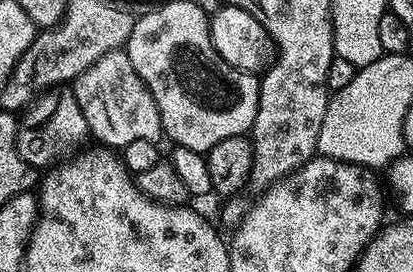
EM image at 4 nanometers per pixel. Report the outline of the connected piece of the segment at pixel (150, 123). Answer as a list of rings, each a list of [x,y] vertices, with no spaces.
[[[127,50],[111,51],[106,53],[106,57],[98,57],[98,61],[94,61],[94,65],[90,65],[90,69],[71,84],[70,90],[78,101],[78,109],[82,109],[82,117],[86,117],[91,138],[100,142],[97,144],[108,149],[123,149],[130,145],[130,141],[157,141],[161,138],[158,105],[142,77],[138,77]]]

